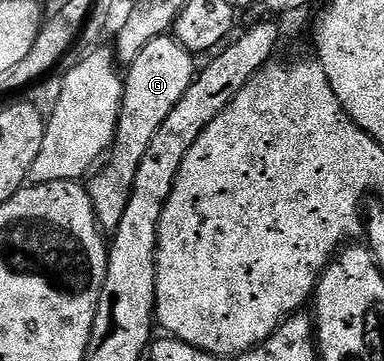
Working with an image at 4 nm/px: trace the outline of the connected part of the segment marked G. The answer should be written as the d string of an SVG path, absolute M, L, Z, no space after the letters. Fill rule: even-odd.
M172 34L155 37L155 41L149 42L143 48L143 53L139 53L139 57L128 64L123 75L125 92L113 145L109 148L107 158L96 168L87 183L97 219L106 232L116 231L119 221L123 221L129 192L135 185L135 169L139 169L139 161L143 161L143 153L147 153L147 145L151 145L159 125L167 121L171 109L175 109L183 93L191 89L191 81L198 70L198 60Z

